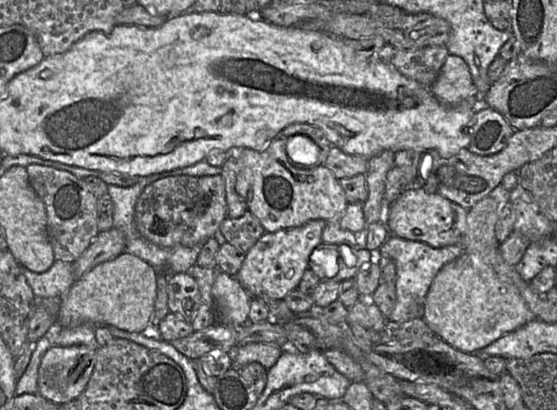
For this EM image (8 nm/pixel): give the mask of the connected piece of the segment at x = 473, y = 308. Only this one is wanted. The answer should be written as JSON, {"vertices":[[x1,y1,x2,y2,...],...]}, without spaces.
{"vertices":[[462,253,444,265,433,279,425,299,423,319,450,346,472,353,533,320,533,315,513,285,501,280,478,256]]}

